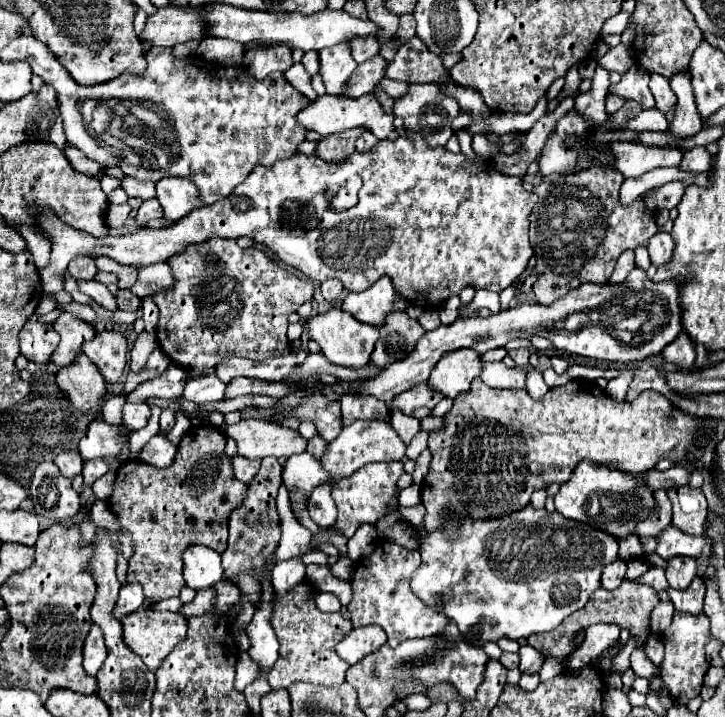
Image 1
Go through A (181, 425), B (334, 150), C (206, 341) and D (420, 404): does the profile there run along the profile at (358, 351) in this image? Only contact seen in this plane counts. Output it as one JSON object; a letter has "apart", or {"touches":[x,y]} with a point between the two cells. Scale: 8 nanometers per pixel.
{"A":"apart","B":"apart","C":{"touches":[288,317]},"D":"apart"}

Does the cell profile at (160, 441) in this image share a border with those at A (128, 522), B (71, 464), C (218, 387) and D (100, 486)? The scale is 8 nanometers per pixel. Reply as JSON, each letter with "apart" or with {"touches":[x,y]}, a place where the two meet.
{"A":{"touches":[158,467]},"B":"apart","C":"apart","D":"apart"}

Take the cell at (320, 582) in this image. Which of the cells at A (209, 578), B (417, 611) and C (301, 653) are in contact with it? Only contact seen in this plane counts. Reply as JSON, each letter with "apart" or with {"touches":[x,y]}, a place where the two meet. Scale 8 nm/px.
{"A":"apart","B":{"touches":[351,592]},"C":{"touches":[311,585]}}

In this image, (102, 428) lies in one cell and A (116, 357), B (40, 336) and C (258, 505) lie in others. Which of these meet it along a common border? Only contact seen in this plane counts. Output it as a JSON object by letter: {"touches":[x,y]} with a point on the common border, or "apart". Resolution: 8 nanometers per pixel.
{"A":"apart","B":"apart","C":"apart"}

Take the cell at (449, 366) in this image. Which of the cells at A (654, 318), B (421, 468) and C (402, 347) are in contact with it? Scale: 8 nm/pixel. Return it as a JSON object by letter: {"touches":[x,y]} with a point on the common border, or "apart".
{"A":{"touches":[449,352]},"B":"apart","C":"apart"}

